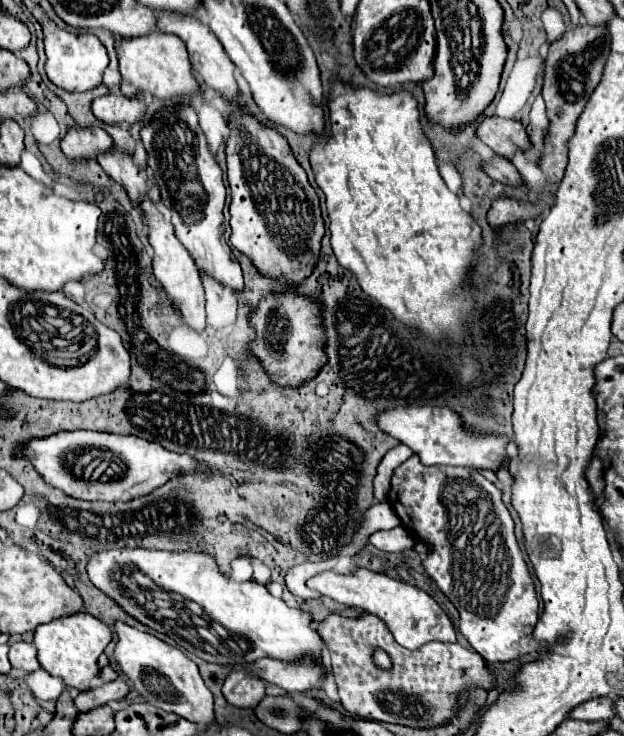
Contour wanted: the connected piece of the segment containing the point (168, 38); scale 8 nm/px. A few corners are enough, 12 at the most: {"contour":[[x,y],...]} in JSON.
{"contour":[[176,34],[116,36],[122,94],[200,90]]}

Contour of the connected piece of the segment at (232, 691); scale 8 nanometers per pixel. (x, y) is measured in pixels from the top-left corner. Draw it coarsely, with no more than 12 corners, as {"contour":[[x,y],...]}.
{"contour":[[228,674],[222,694],[232,706],[254,708],[266,696],[264,682]]}

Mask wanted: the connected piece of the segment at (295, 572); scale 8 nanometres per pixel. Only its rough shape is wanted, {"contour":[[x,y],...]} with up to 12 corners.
{"contour":[[336,560],[304,562],[286,572],[286,588],[302,598],[320,598],[306,586],[306,578],[318,570],[330,570]]}

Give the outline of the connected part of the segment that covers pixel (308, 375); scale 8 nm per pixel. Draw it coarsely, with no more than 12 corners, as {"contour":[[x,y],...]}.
{"contour":[[268,294],[248,352],[284,388],[326,364],[322,304]]}

